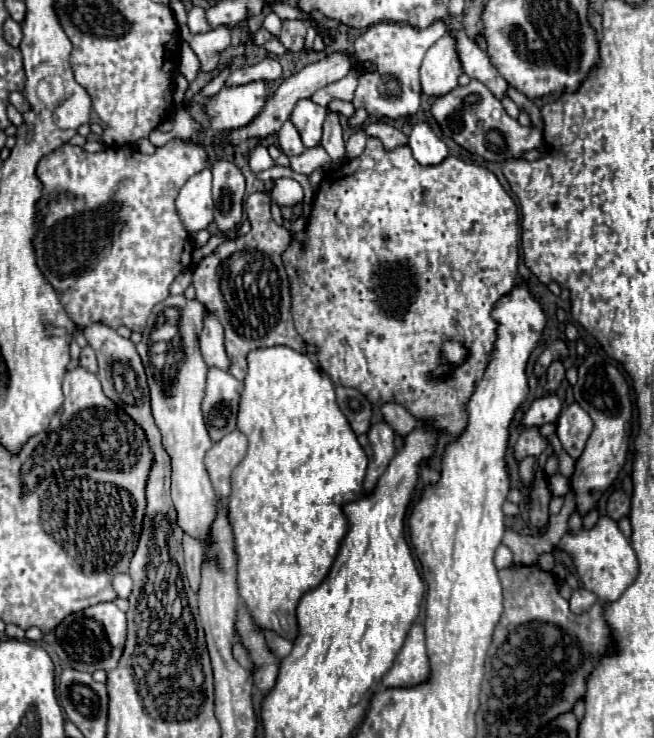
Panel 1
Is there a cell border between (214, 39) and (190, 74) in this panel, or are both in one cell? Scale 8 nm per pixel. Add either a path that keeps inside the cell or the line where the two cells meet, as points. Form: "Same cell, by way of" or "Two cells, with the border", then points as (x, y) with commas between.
Two cells, with the border (180, 39), (189, 43), (189, 46), (191, 46), (193, 52), (195, 52), (200, 60), (201, 70)

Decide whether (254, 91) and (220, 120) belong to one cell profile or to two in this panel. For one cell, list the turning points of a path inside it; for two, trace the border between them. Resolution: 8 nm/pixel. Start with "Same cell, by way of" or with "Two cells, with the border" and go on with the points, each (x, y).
Same cell, by way of (239, 101)

